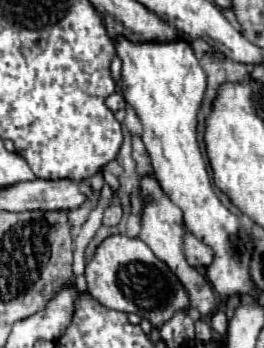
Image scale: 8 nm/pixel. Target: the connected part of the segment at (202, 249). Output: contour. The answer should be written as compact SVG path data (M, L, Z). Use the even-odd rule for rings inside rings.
M185 234L185 256L187 256L187 262L195 268L201 268L201 266L209 266L215 258L213 250L203 244L201 240L197 240L193 234Z

